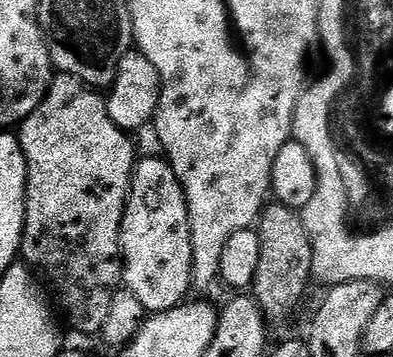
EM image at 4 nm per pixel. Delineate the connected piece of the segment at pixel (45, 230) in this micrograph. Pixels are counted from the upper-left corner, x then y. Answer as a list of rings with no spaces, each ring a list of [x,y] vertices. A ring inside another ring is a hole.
[[[59,72],[52,77],[51,87],[47,90],[46,96],[41,100],[34,112],[22,122],[18,127],[17,137],[23,155],[27,161],[27,207],[25,208],[25,224],[23,225],[23,245],[21,247],[21,258],[32,271],[41,273],[47,277],[46,285],[55,289],[55,294],[59,297],[58,309],[67,313],[67,318],[71,321],[71,326],[75,330],[80,330],[83,334],[98,335],[103,329],[105,320],[109,316],[109,308],[113,305],[113,296],[121,289],[123,282],[123,255],[119,244],[121,236],[121,224],[123,223],[123,213],[127,207],[127,194],[131,191],[131,174],[135,171],[137,153],[135,146],[131,143],[132,135],[126,130],[122,130],[109,116],[107,98],[98,89],[92,88],[88,83],[80,78],[66,72]]]

